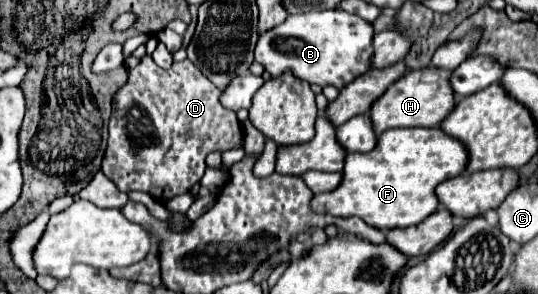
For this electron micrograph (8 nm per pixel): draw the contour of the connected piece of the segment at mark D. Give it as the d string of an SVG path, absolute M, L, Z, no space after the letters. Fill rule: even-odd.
M144 55L140 63L130 69L126 85L122 85L112 97L110 137L102 161L102 173L106 173L120 191L146 191L158 201L168 201L176 195L188 193L190 187L202 179L206 167L204 159L208 153L244 147L244 133L236 113L222 109L222 105L218 105L218 97L220 89L204 77L190 59L174 63L170 69L158 69L154 59Z

